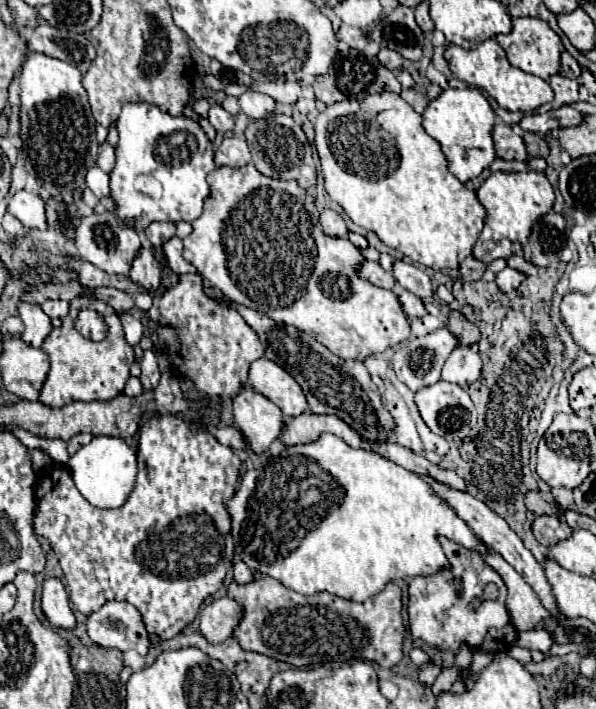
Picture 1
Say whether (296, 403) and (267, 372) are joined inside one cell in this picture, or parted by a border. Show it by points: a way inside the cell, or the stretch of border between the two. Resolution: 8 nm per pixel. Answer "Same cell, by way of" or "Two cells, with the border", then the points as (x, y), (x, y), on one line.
Same cell, by way of (280, 391)

